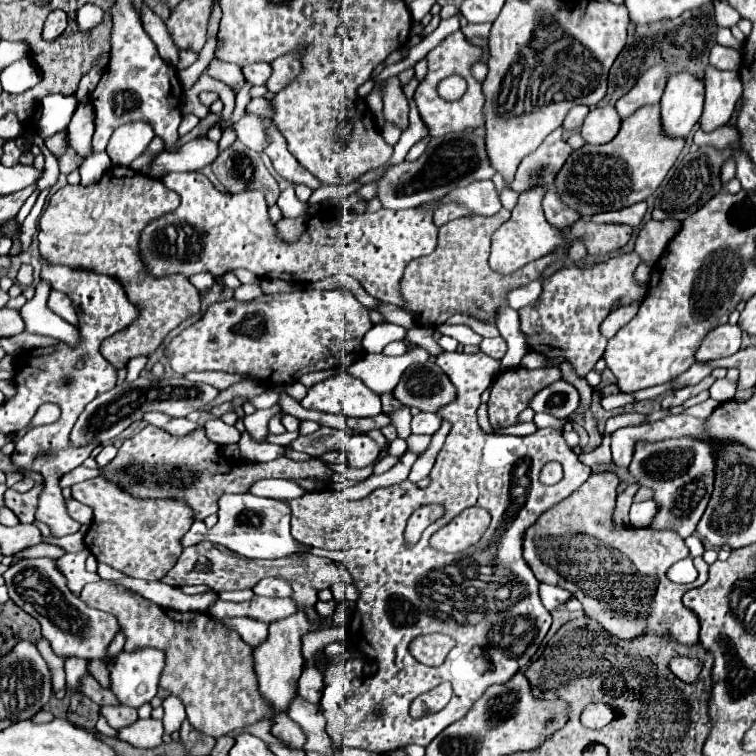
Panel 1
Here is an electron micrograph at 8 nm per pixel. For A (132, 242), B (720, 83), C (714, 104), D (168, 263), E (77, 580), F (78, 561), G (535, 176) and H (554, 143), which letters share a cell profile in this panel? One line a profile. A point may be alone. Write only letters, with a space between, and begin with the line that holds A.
A
B C
D
E F
G H

